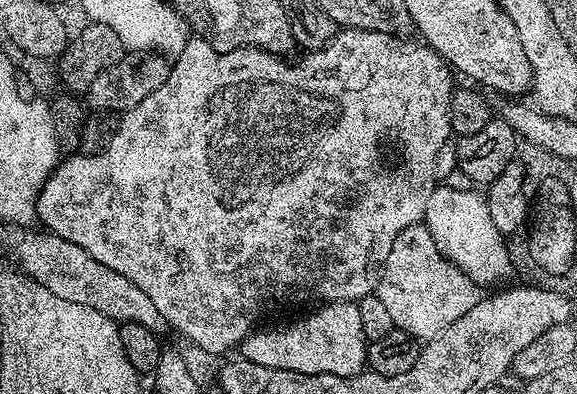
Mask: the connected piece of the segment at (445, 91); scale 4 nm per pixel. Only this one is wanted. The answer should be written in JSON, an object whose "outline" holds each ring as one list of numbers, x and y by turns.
{"outline":[[342,28,324,48,303,53,301,55,303,58,299,62,286,62,290,60,245,44,239,45,239,50,226,50,221,54,220,51,213,50,204,39,198,38,198,36,191,37,190,43,184,48,184,52,180,52,180,56,173,59,168,80,164,80,164,84,160,84,160,88,156,88,156,92,152,92,152,96,140,100,140,104,136,104,136,108,125,111,119,117,116,132,104,150,90,152,82,156,86,158,75,157,75,162,59,161,58,167,50,173,49,180,43,182,42,191,38,193,37,221,39,223,42,221,43,224,41,223,41,225,49,233,60,236,72,244,80,244,80,248,84,248,84,252,88,252,88,256,92,256,92,260,100,260,100,264,104,264,104,268,112,268,112,272,120,272,120,276,124,276,124,280,132,280,132,284,136,284,136,288,140,288,140,292,144,292,144,296,148,296,148,300,152,300,152,304,156,304,160,316,164,316,166,325,171,331,179,330,188,341,195,342,200,349,207,350,210,354,222,354,225,350,232,349,233,346,234,349,241,347,242,341,250,335,250,331,265,319,262,317,272,313,273,310,280,309,281,306,302,306,305,302,314,302,310,304,357,302,358,299,377,291,382,269,388,260,388,252,392,252,392,244,396,240,396,236,400,236,400,232,404,232,404,228,417,226,425,219,428,196,436,185,433,176,436,152,446,141,452,138,450,98,455,92,456,83,454,83,455,75,452,73,451,67,447,66,446,61,425,42,421,40,415,40,415,42,402,41,406,40,393,34,381,34,375,30]]}

